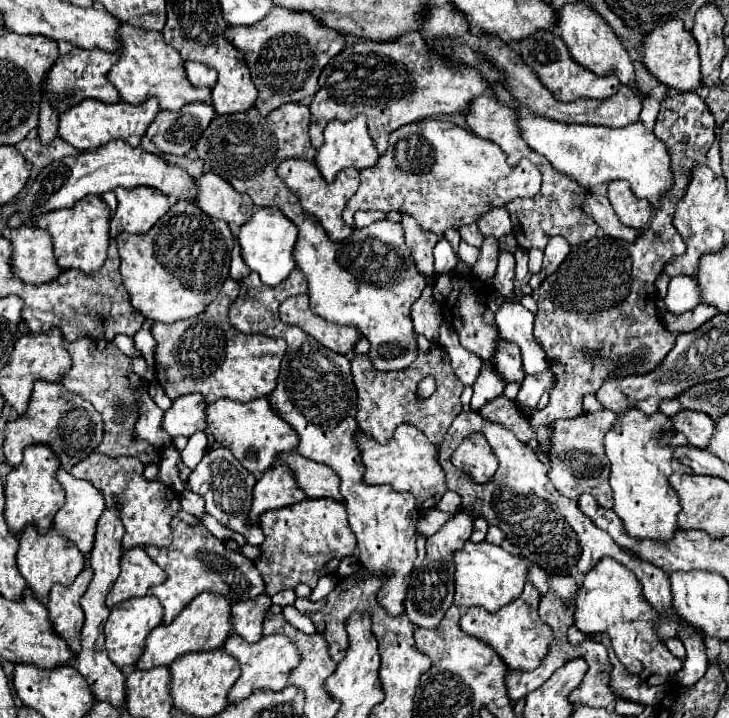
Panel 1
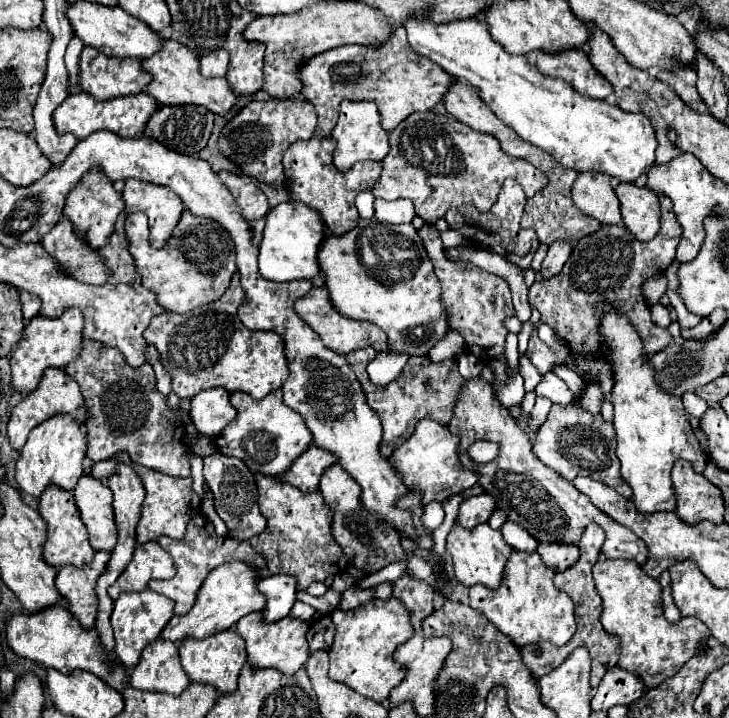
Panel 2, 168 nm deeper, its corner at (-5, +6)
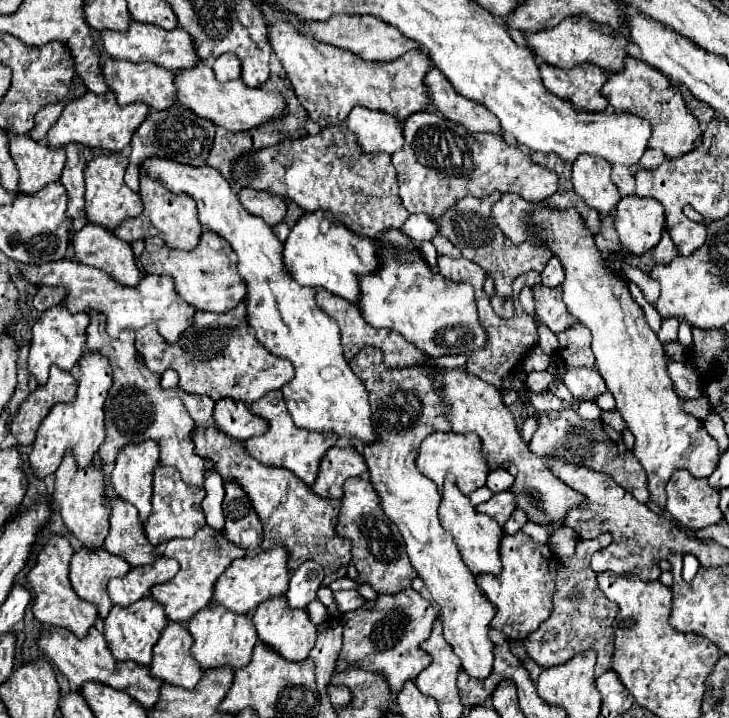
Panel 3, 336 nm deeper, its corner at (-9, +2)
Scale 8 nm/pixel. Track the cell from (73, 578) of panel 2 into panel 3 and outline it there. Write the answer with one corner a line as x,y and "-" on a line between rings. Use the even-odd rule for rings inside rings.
105,549
99,551
77,551
71,559
71,571
69,571
69,581
73,591
93,603
97,607
97,613
101,619
107,617
111,609
111,599
107,593
107,583
113,577
123,577
131,565
117,557
107,553

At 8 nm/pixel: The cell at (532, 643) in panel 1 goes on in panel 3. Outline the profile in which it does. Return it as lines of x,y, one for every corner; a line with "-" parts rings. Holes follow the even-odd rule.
521,531
517,535
503,535
499,551
501,551
501,561
503,561
501,575
499,577
479,575
475,577
475,583
497,609
491,621
491,627
503,631
509,639
523,641
531,633
535,633
539,625
545,619
549,619
553,611
557,561
551,555
547,545
533,543
527,535
521,535

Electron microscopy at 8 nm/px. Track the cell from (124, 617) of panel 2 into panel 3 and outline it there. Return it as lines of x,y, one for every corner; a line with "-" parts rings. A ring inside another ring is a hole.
145,597
129,607
113,605
109,611
109,617
105,619
105,637
111,643
111,653
117,661
135,661
139,665
151,663
151,651
153,645
159,641
161,631
167,627
169,619
165,615
165,607
161,607
159,601

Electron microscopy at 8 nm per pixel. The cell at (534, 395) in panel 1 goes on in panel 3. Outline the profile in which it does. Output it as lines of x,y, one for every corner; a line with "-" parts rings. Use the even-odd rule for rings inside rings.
573,399
573,403
569,405
579,417
583,419
599,419
599,407
593,403
593,401
579,401
579,399

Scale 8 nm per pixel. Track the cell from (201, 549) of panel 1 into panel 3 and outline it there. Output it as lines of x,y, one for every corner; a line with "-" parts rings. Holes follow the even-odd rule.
203,527
199,529
193,537
189,539
171,539
165,543
163,553
167,557
173,557
179,561
181,569
175,575
175,579
171,579
165,585
155,585
151,589
151,597
159,603
165,605
165,613
171,621
189,621
197,611
201,611
213,595
213,585
217,581
217,577
239,557
245,555
245,551
241,547
235,547
233,543
229,543
229,539
225,539
225,535
221,531
215,531
211,527

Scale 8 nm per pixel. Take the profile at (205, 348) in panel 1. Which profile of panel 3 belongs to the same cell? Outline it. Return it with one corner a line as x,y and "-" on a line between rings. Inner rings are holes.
241,301
235,309
225,313
197,311
193,325
175,341
167,343
153,331
143,327
137,331
137,351
143,353
145,365
153,373
175,369
179,373
179,387
187,393
201,393
213,401
231,397
243,403
253,403
271,391
281,389
293,379
293,365
287,359
279,359
265,351
259,341
249,333
245,303

